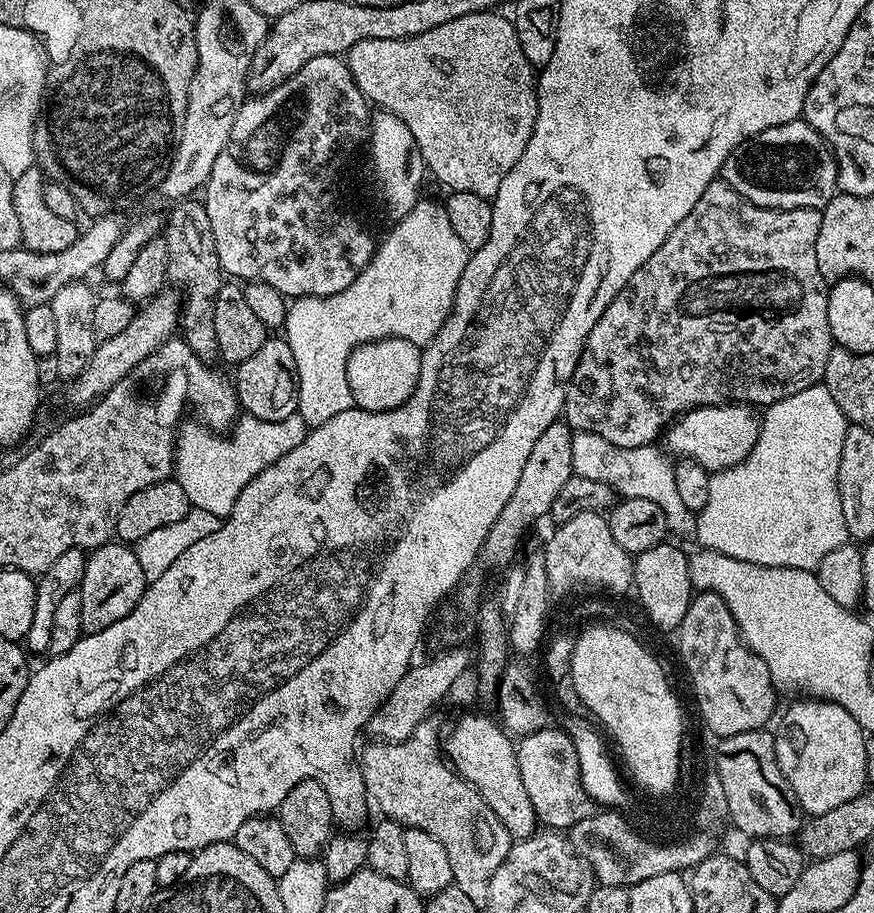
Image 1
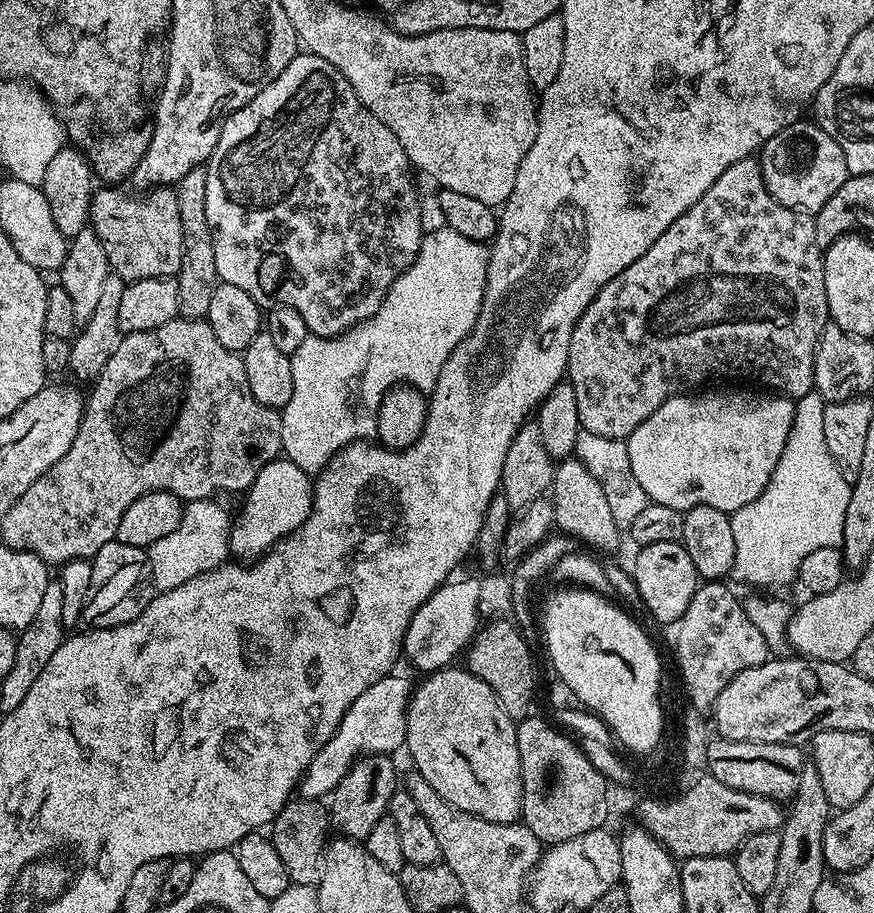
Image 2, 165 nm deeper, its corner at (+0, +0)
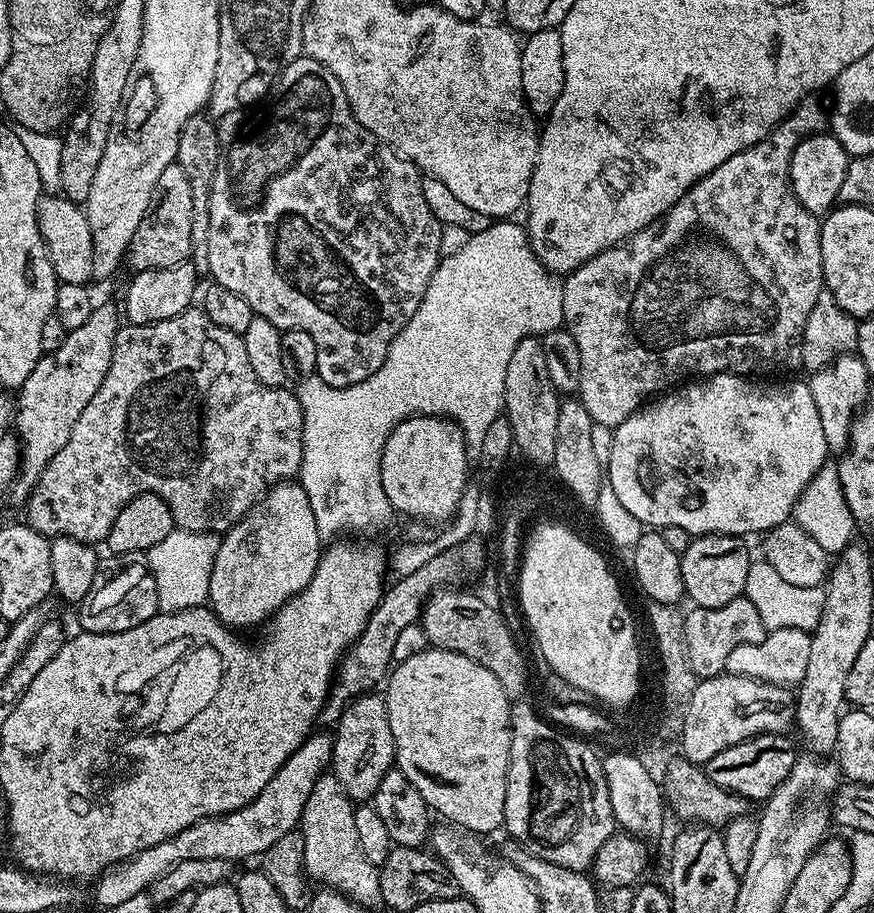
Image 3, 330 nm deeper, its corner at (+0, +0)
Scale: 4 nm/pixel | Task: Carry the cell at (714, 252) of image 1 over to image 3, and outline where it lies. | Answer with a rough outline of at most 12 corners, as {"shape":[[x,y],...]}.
{"shape":[[808,96],[563,277],[614,430],[685,378],[801,367],[826,285]]}

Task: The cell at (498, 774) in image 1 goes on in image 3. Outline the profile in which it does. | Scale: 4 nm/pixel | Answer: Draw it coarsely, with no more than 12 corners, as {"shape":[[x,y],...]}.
{"shape":[[426,646],[382,695],[400,768],[435,815],[501,831],[512,704]]}

